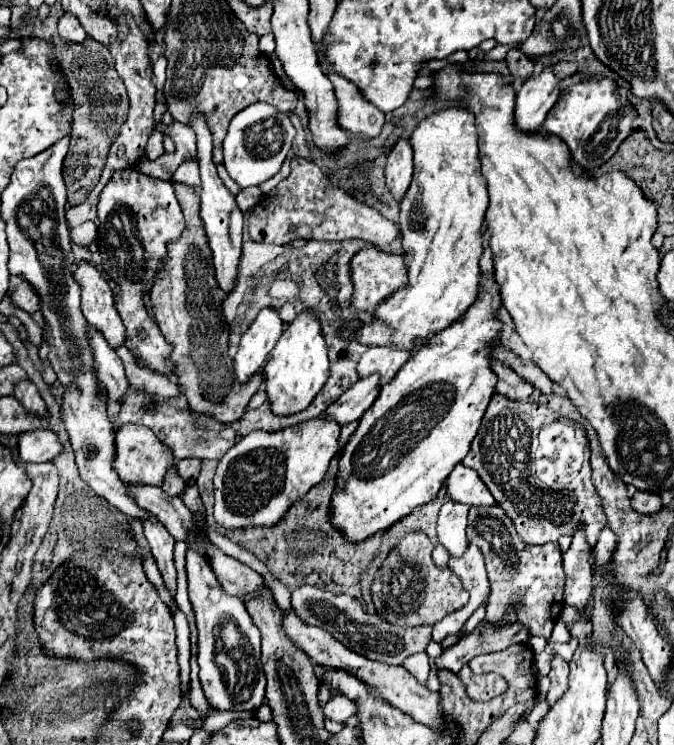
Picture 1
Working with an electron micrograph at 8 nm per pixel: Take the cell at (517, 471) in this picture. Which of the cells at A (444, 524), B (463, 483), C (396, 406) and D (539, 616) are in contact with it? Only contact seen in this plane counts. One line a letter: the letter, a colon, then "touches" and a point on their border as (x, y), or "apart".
A: apart
B: touches (481, 480)
C: touches (478, 428)
D: touches (517, 532)

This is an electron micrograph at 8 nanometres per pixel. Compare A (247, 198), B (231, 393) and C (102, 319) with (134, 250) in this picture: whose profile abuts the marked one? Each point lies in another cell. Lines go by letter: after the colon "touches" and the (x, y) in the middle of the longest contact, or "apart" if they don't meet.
A: apart
B: touches (172, 241)
C: touches (121, 320)

